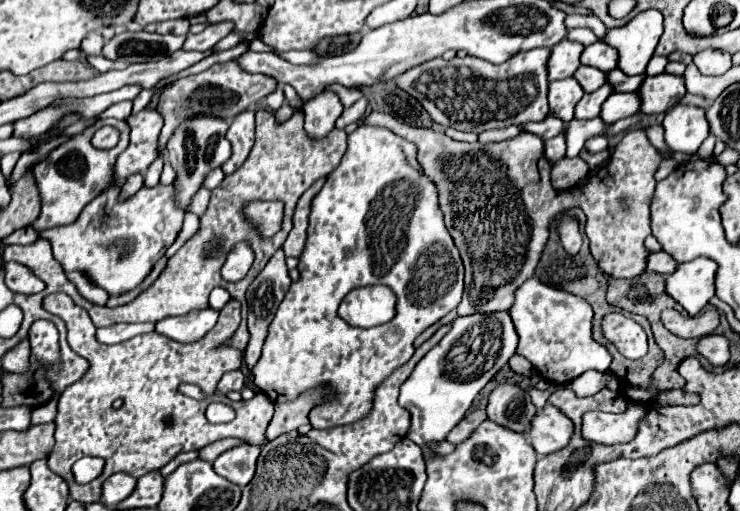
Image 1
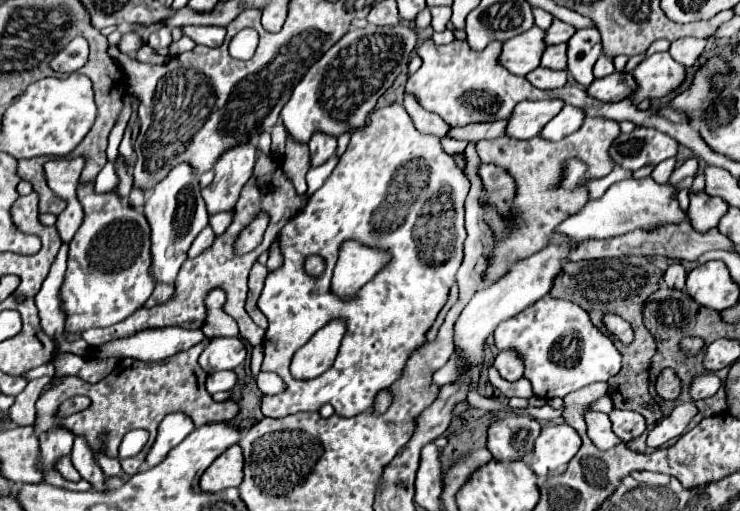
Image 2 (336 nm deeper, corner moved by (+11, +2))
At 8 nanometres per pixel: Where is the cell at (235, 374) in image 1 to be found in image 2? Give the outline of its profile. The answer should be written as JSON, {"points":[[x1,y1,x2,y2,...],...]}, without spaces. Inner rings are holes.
{"points":[[210,338,208,346,202,350,198,362,204,372,234,370,246,358,246,348,240,338]]}

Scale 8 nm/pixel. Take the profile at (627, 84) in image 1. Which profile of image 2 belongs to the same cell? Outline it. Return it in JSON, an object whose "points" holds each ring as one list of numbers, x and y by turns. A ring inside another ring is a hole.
{"points":[[580,28,568,40,568,72,582,86,594,80,592,66,602,54,602,42,598,28]]}

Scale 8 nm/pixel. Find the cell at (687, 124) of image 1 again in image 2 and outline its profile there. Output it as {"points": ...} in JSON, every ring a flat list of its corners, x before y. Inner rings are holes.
{"points":[[638,126,630,134,620,132,610,146,610,158,614,164,632,172,642,166,656,166,662,160,674,158,676,152,678,142,672,136,646,126]]}

